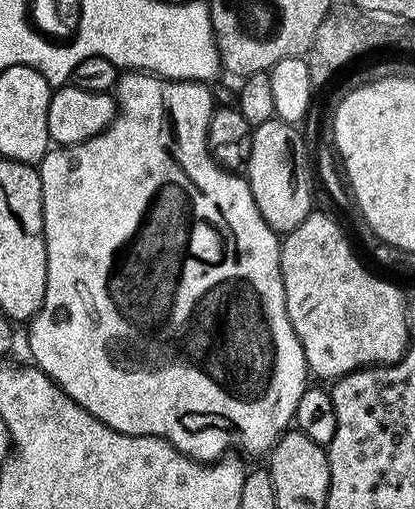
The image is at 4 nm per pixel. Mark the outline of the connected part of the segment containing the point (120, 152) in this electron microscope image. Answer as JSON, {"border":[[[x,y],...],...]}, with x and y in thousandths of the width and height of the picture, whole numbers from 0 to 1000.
{"border":[[[301,141],[282,155],[277,171],[277,198],[282,222],[272,226],[270,244],[246,259],[219,267],[205,279],[178,287],[137,287],[120,293],[118,301],[99,312],[94,332],[99,338],[99,391],[104,393],[104,448],[108,450],[108,501],[113,503],[113,550],[108,552],[108,589],[80,619],[70,640],[70,695],[77,717],[108,733],[125,750],[137,752],[171,786],[181,786],[207,806],[219,809],[248,833],[258,833],[272,845],[299,853],[333,853],[335,857],[364,855],[366,861],[393,861],[419,876],[434,892],[451,900],[467,900],[475,908],[520,908],[549,894],[573,876],[600,892],[629,892],[655,886],[658,874],[680,853],[699,843],[701,831],[713,817],[713,794],[730,778],[740,752],[747,749],[745,717],[735,711],[730,684],[711,660],[711,644],[701,644],[701,629],[692,621],[687,603],[687,568],[677,548],[677,481],[665,452],[655,452],[634,432],[614,393],[605,385],[605,369],[598,356],[578,340],[554,338],[513,310],[504,297],[501,248],[518,214],[513,185],[506,171],[489,161],[419,161],[390,157],[357,141]]]}

